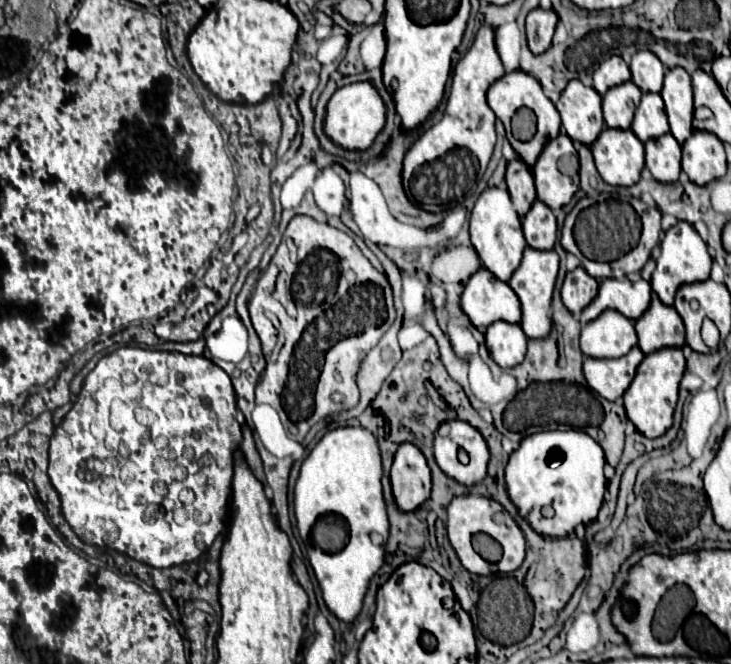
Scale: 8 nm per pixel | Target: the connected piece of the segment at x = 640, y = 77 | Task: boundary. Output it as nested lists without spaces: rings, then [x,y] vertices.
[[[639,50],[637,54],[633,54],[629,68],[633,74],[633,82],[643,92],[661,92],[663,64],[651,50]]]

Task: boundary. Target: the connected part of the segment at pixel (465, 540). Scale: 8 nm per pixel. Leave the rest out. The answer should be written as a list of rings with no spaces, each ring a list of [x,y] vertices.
[[[465,494],[465,496],[455,496],[447,508],[449,520],[447,520],[447,534],[449,534],[449,542],[455,548],[461,564],[479,576],[487,576],[491,574],[495,568],[491,562],[483,560],[471,546],[471,536],[475,532],[485,532],[489,536],[493,536],[501,546],[503,546],[503,558],[497,562],[497,570],[499,572],[513,572],[517,570],[523,560],[525,560],[525,536],[521,532],[521,528],[517,526],[517,522],[511,518],[511,514],[493,498],[487,496],[473,496],[473,494]]]

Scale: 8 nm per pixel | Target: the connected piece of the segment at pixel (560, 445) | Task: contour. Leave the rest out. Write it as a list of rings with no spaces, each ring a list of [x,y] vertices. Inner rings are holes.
[[[581,430],[535,432],[509,456],[505,470],[507,492],[537,532],[543,532],[543,536],[567,536],[577,524],[589,524],[597,518],[607,488],[603,466],[605,454],[589,434]],[[545,506],[553,508],[553,518],[541,514]]]

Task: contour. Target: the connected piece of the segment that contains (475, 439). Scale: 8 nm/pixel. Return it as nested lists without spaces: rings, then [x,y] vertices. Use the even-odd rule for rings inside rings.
[[[463,420],[443,422],[435,432],[435,460],[439,468],[455,478],[457,482],[471,486],[485,478],[487,462],[489,462],[489,448],[485,438],[477,428]],[[457,448],[465,448],[471,462],[469,466],[457,460]]]

